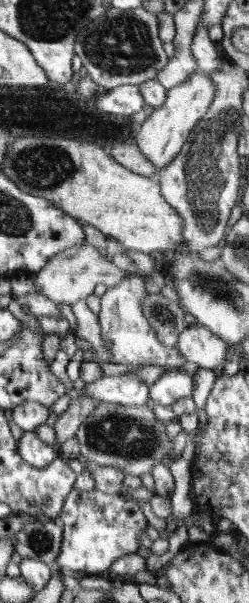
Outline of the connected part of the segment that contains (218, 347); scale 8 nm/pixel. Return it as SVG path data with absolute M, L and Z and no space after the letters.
M198 325L185 328L180 337L179 348L185 361L197 364L199 369L214 370L227 362L228 348L225 344L209 330Z

